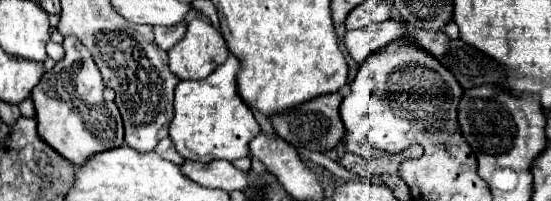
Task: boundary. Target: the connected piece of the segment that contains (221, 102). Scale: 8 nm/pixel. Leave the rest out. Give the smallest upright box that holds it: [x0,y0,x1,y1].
[170,54,260,160]

